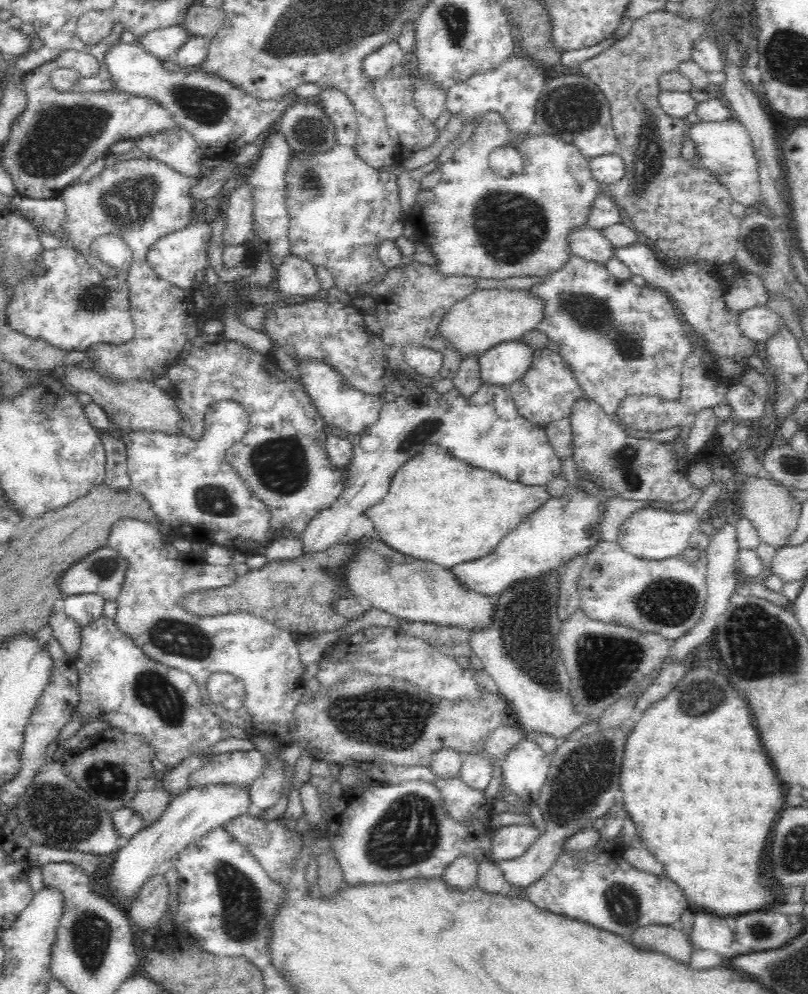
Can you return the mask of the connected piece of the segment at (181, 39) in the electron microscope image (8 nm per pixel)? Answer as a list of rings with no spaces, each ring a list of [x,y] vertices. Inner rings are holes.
[[[180,24],[152,30],[139,36],[137,43],[158,57],[171,59],[191,36],[188,29]]]

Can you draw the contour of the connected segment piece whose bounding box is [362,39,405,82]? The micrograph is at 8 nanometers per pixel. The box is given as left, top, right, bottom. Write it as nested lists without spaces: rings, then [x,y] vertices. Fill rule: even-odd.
[[[397,39],[391,40],[364,58],[362,69],[368,82],[374,82],[378,77],[383,77],[392,66],[404,60],[405,52],[400,48]]]

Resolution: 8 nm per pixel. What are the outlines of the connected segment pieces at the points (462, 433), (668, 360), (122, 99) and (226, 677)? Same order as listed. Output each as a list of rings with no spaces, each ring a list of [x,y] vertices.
[[[416,380],[414,382],[414,388],[416,388],[416,392],[408,392],[408,394],[400,394],[400,396],[396,397],[394,401],[385,403],[382,406],[382,410],[380,410],[380,414],[378,420],[374,424],[367,426],[362,432],[357,432],[356,434],[350,435],[349,439],[352,441],[353,450],[352,450],[352,458],[349,460],[348,466],[346,466],[346,474],[347,474],[347,483],[346,488],[342,491],[342,494],[332,503],[328,508],[319,512],[314,518],[310,521],[310,524],[306,526],[303,530],[301,536],[304,539],[304,550],[302,552],[309,553],[310,551],[321,551],[322,549],[327,549],[331,544],[336,544],[336,542],[342,542],[342,540],[346,540],[346,538],[361,538],[362,536],[366,536],[367,538],[379,539],[379,535],[375,532],[375,528],[373,526],[373,522],[366,516],[366,508],[370,505],[376,504],[385,494],[387,488],[389,487],[389,482],[394,478],[394,474],[396,474],[396,469],[410,457],[413,457],[418,452],[423,452],[428,448],[436,448],[440,451],[445,451],[450,453],[454,458],[468,462],[468,464],[474,464],[474,466],[478,466],[478,468],[486,468],[488,472],[496,472],[500,474],[503,478],[506,478],[510,481],[522,481],[522,483],[527,485],[542,485],[545,482],[548,482],[550,478],[554,478],[554,476],[558,476],[558,474],[562,474],[562,469],[560,466],[560,459],[558,455],[554,452],[553,446],[550,444],[550,441],[547,437],[547,432],[545,427],[541,427],[536,423],[526,419],[520,411],[518,411],[518,407],[516,407],[516,403],[514,402],[514,397],[512,396],[512,385],[508,384],[492,384],[486,383],[486,381],[481,381],[479,387],[469,395],[464,395],[458,387],[453,387],[448,390],[448,392],[444,392],[444,394],[440,394],[440,392],[436,392],[434,390],[434,385],[428,385],[424,382],[420,382],[420,380]]]
[[[575,255],[564,269],[542,278],[541,284],[530,289],[546,299],[544,318],[536,330],[546,332],[550,341],[558,344],[560,356],[572,365],[570,369],[574,369],[576,379],[586,389],[586,398],[598,401],[606,414],[617,419],[618,403],[629,394],[648,393],[668,400],[681,399],[681,368],[688,353],[698,348],[691,345],[683,318],[662,290],[619,280],[610,275],[606,265]]]
[[[42,63],[24,76],[28,106],[2,146],[1,161],[21,196],[57,198],[90,164],[108,155],[109,146],[116,140],[178,125],[167,111],[146,97],[124,91],[58,92],[50,84],[50,73],[50,64]]]
[[[212,672],[206,682],[206,700],[214,707],[238,710],[244,707],[246,692],[243,682],[230,672]]]

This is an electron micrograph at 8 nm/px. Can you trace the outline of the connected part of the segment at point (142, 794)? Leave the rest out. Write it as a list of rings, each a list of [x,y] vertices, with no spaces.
[[[146,778],[139,783],[138,794],[134,796],[130,808],[140,817],[141,826],[150,828],[162,819],[171,804],[171,799],[160,779]]]

